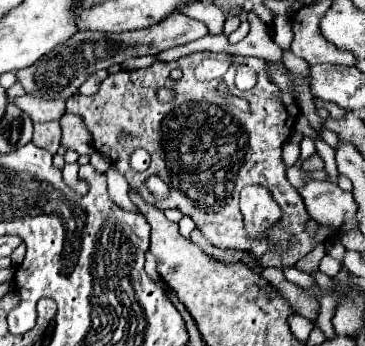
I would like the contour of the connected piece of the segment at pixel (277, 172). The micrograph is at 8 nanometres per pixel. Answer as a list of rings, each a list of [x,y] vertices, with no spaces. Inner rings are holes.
[[[194,53],[194,55],[186,55],[178,61],[172,63],[154,63],[146,69],[134,69],[134,71],[118,71],[108,75],[102,83],[98,93],[84,97],[84,95],[74,95],[66,101],[66,111],[68,113],[76,113],[84,119],[86,127],[90,129],[92,137],[94,137],[94,149],[102,155],[106,155],[112,165],[116,165],[116,169],[120,173],[124,173],[124,177],[128,179],[130,187],[136,187],[138,191],[142,191],[140,195],[154,203],[160,209],[178,209],[182,211],[182,215],[188,215],[196,227],[202,231],[202,235],[206,237],[206,241],[218,249],[236,249],[236,251],[246,251],[250,253],[262,267],[294,267],[304,255],[308,255],[318,243],[326,243],[330,237],[334,237],[334,231],[330,231],[330,227],[320,225],[320,229],[316,233],[308,233],[306,231],[306,223],[310,219],[302,197],[298,195],[298,191],[294,191],[294,187],[288,183],[286,179],[286,165],[282,159],[282,145],[288,139],[288,135],[294,129],[294,123],[300,115],[300,107],[296,103],[296,99],[282,91],[278,85],[272,83],[270,79],[270,71],[268,71],[268,61],[258,59],[258,57],[240,57],[240,55],[230,55],[230,53]],[[206,57],[216,57],[216,59],[226,59],[232,57],[232,61],[244,63],[248,67],[252,67],[258,73],[258,83],[256,87],[252,87],[250,91],[240,91],[234,87],[228,87],[228,91],[232,95],[238,95],[242,99],[246,99],[250,103],[250,111],[242,113],[242,111],[228,111],[230,107],[224,103],[224,99],[216,93],[218,83],[200,83],[194,77],[194,69],[200,63],[200,59]],[[172,69],[182,69],[184,77],[180,81],[170,81],[168,73]],[[160,87],[166,89],[174,89],[176,91],[176,103],[160,103],[160,99],[156,97],[156,91]],[[136,147],[144,147],[150,155],[152,155],[152,163],[150,169],[144,173],[136,173],[130,169],[130,155]],[[150,175],[158,175],[160,179],[164,179],[164,183],[168,185],[170,193],[166,199],[156,199],[148,189],[146,189],[146,179]],[[246,185],[264,185],[274,201],[280,205],[282,209],[282,229],[280,229],[280,239],[282,239],[282,253],[272,253],[268,241],[252,241],[246,237],[244,233],[244,221],[242,221],[242,213],[238,207],[238,195],[242,191],[242,187]],[[288,231],[294,233],[294,239],[298,241],[298,245],[294,245],[294,239],[290,239]]]

